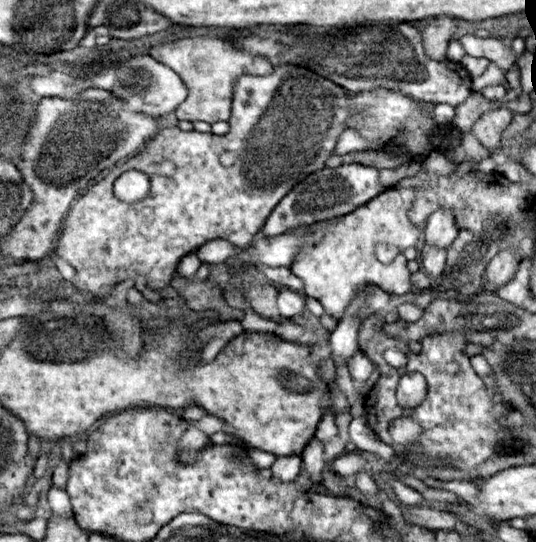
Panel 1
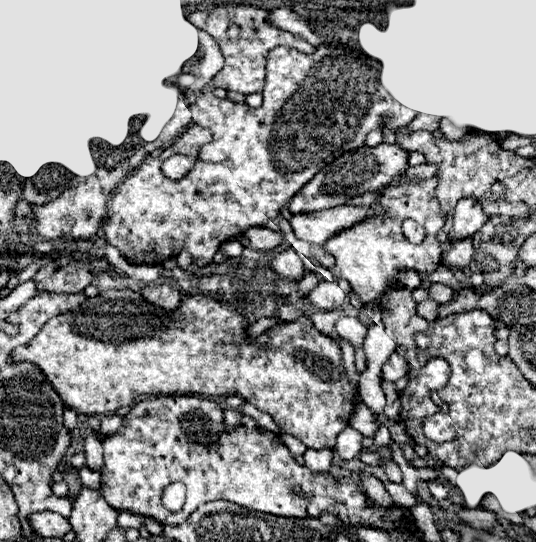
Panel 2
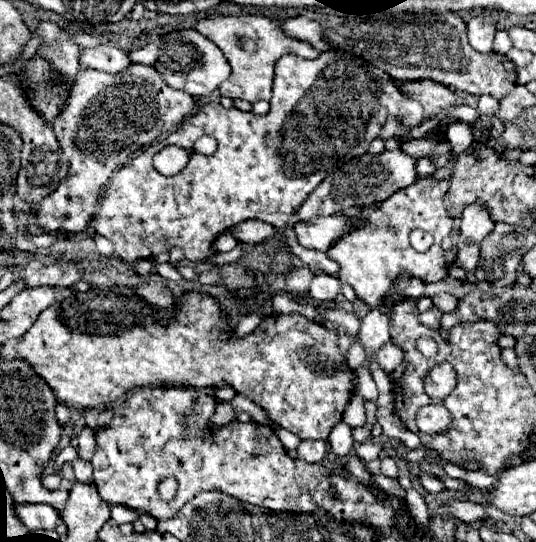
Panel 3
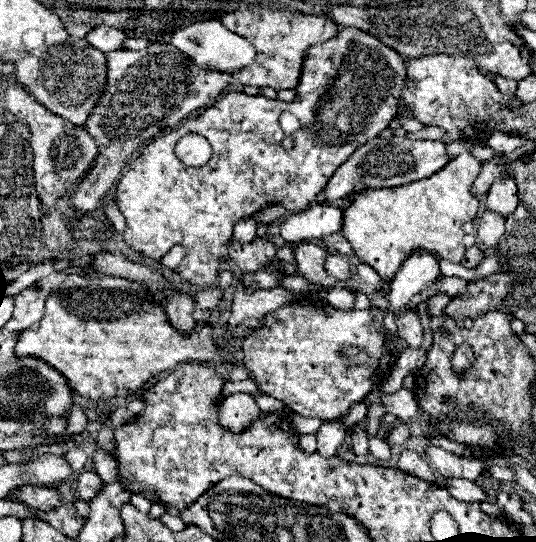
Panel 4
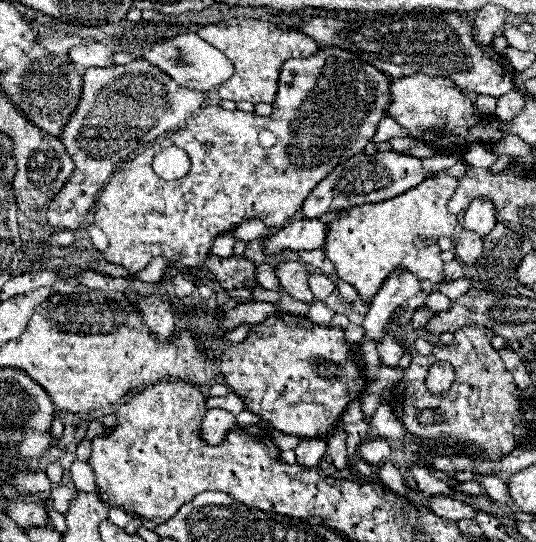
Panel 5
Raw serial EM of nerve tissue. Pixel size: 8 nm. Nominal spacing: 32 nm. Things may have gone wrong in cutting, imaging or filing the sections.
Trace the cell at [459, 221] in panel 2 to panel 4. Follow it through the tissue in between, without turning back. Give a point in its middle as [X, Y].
[502, 198]

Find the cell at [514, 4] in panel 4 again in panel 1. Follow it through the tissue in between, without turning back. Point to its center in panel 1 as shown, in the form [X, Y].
[437, 37]

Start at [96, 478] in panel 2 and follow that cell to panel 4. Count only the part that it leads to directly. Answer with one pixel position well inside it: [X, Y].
[107, 469]

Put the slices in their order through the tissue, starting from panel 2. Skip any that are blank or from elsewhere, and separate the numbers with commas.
2, 3, 1, 5, 4

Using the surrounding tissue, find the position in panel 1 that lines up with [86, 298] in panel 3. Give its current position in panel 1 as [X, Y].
[54, 326]

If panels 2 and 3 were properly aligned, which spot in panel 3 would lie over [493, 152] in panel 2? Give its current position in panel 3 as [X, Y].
[499, 160]

